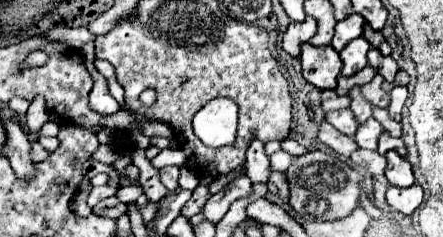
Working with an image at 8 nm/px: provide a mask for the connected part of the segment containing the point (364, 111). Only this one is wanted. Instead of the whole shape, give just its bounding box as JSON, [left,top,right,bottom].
[348,87,372,123]

